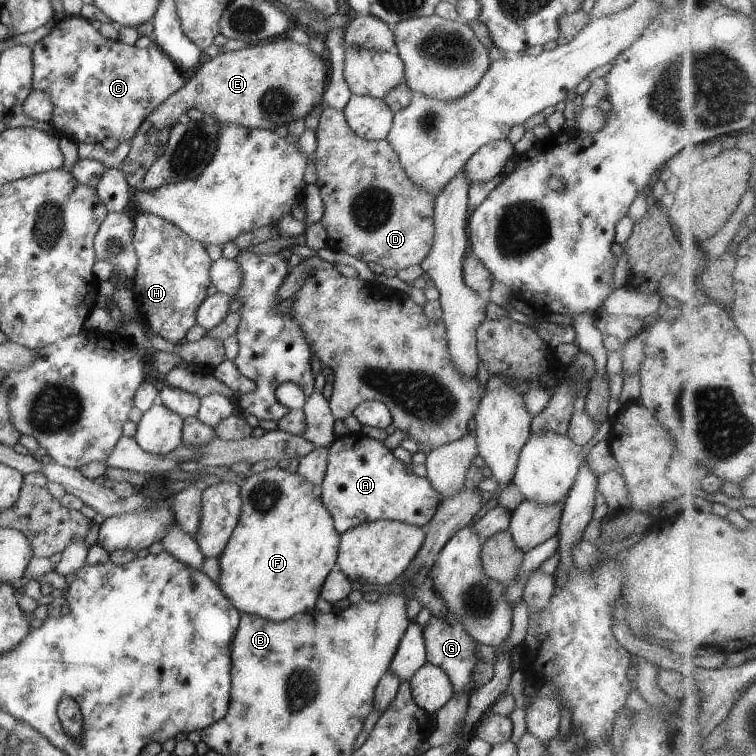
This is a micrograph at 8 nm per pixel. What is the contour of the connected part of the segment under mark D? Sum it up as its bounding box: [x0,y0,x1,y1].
[313,107,434,271]

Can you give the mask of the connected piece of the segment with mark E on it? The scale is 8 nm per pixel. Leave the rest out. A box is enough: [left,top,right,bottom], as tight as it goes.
[119,36,327,191]

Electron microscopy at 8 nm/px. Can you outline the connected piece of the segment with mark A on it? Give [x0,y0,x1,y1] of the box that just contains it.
[319,432,439,535]

